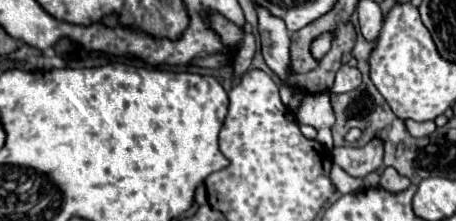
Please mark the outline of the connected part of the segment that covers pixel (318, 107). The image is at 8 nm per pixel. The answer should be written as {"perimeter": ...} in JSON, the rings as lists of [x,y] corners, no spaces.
{"perimeter":[[[327,92],[305,96],[297,110],[297,122],[317,128],[317,132],[319,132],[317,142],[321,142],[327,150],[333,148],[331,126],[335,124],[335,121],[335,114],[331,108],[331,96]]]}

